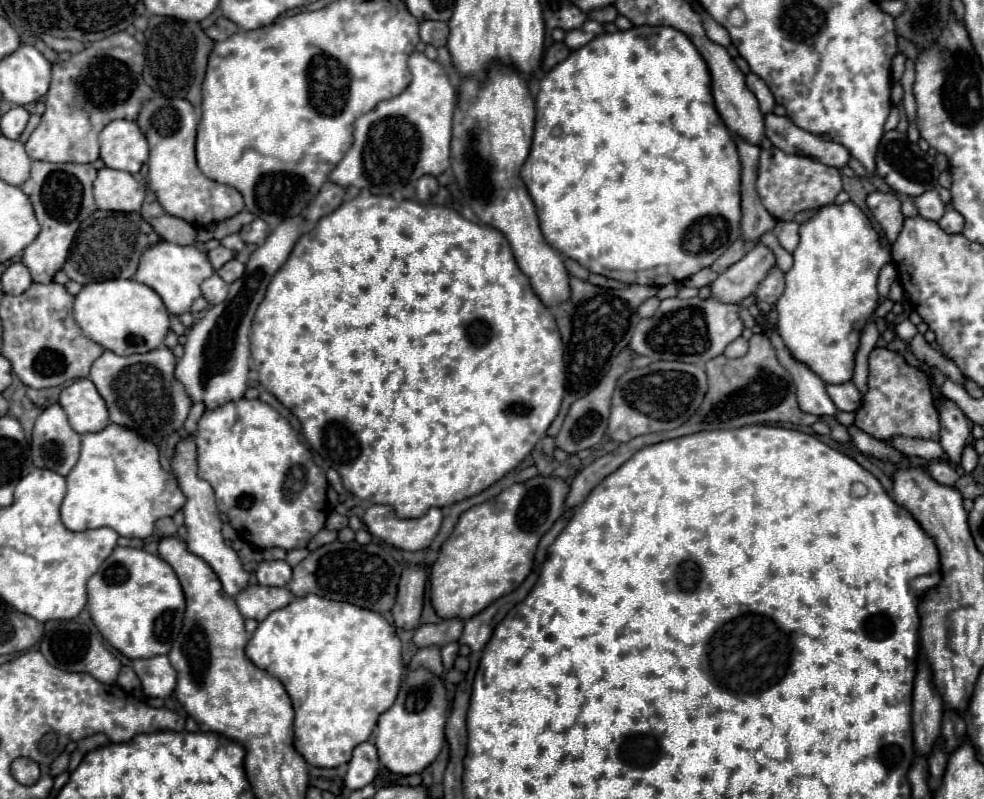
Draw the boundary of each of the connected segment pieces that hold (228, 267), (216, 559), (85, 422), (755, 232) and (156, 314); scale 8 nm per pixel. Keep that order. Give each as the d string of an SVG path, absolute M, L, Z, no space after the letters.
M232 258L230 262L226 262L226 264L218 270L218 274L222 276L222 280L226 280L228 284L232 284L234 280L238 280L238 278L244 274L244 264L238 262L236 258Z
M186 436L182 442L176 444L176 452L174 452L174 458L172 458L172 474L176 476L180 490L188 498L184 508L182 508L184 516L186 516L186 530L188 530L186 546L188 546L188 550L192 554L200 556L202 560L206 560L212 566L212 570L218 574L226 594L236 596L250 582L250 574L242 568L242 564L238 560L238 554L222 538L222 520L220 520L220 510L218 510L216 500L214 500L212 486L206 480L198 478L198 474L196 474L196 444L194 444L194 436Z
M88 378L64 388L60 394L60 406L66 410L70 426L78 434L100 432L110 424L106 402Z
M736 138L740 164L742 164L742 226L740 236L746 242L758 242L762 234L770 232L776 220L762 206L756 192L756 164L760 148L746 144L742 138Z
M106 280L82 286L74 300L74 322L82 334L118 356L142 354L158 348L170 330L170 316L162 298L136 280Z

